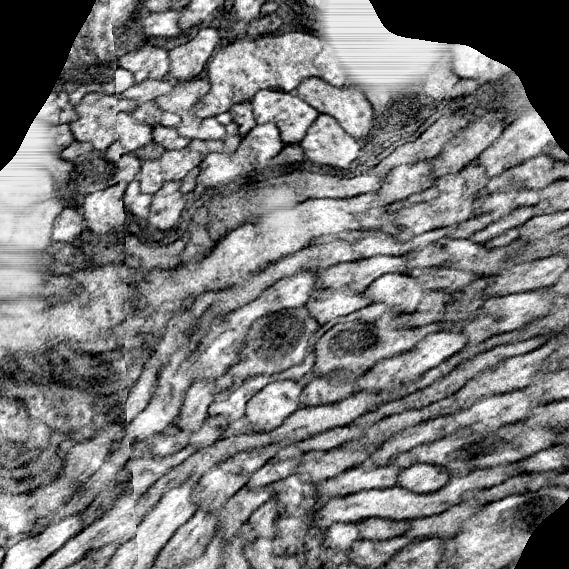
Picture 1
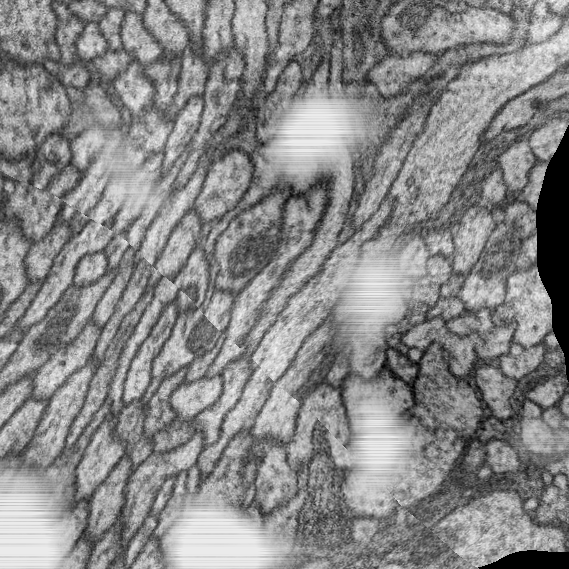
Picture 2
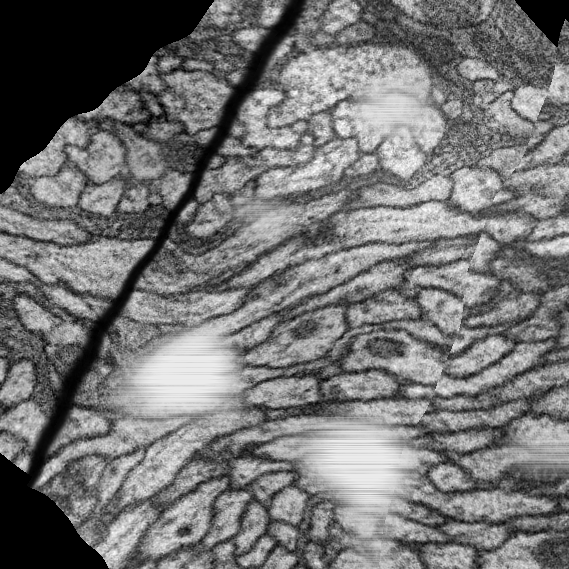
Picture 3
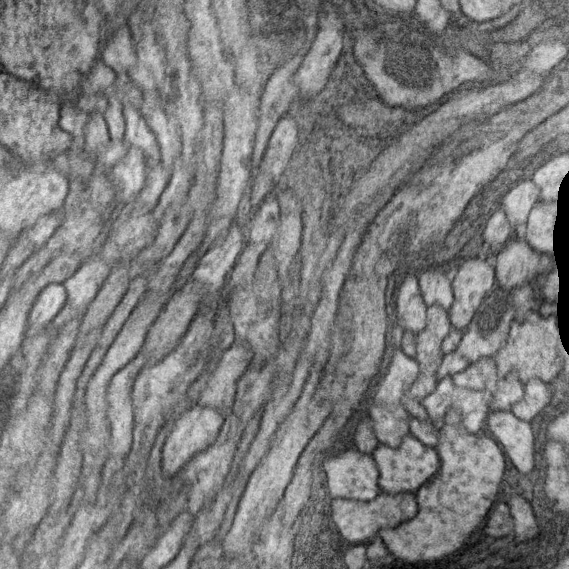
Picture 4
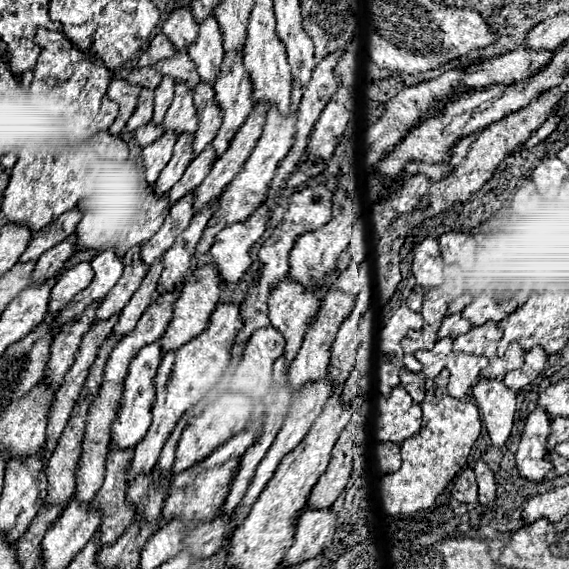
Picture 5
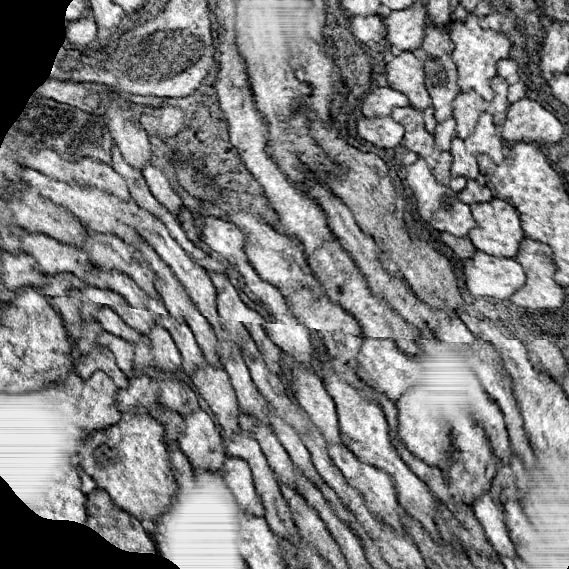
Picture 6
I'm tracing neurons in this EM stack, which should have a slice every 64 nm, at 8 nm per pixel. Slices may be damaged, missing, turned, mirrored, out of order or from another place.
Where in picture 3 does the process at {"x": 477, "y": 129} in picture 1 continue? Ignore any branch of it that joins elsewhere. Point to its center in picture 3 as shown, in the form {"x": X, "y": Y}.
{"x": 559, "y": 139}

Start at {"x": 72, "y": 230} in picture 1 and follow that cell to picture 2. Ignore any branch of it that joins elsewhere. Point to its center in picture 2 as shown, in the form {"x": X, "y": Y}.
{"x": 493, "y": 187}

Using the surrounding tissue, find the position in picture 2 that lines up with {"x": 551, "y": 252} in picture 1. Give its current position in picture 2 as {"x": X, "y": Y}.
{"x": 121, "y": 511}

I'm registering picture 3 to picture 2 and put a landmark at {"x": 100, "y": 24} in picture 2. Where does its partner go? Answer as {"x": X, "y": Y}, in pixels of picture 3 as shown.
{"x": 257, "y": 568}

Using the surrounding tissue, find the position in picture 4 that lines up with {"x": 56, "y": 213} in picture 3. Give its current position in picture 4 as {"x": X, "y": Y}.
{"x": 538, "y": 161}

